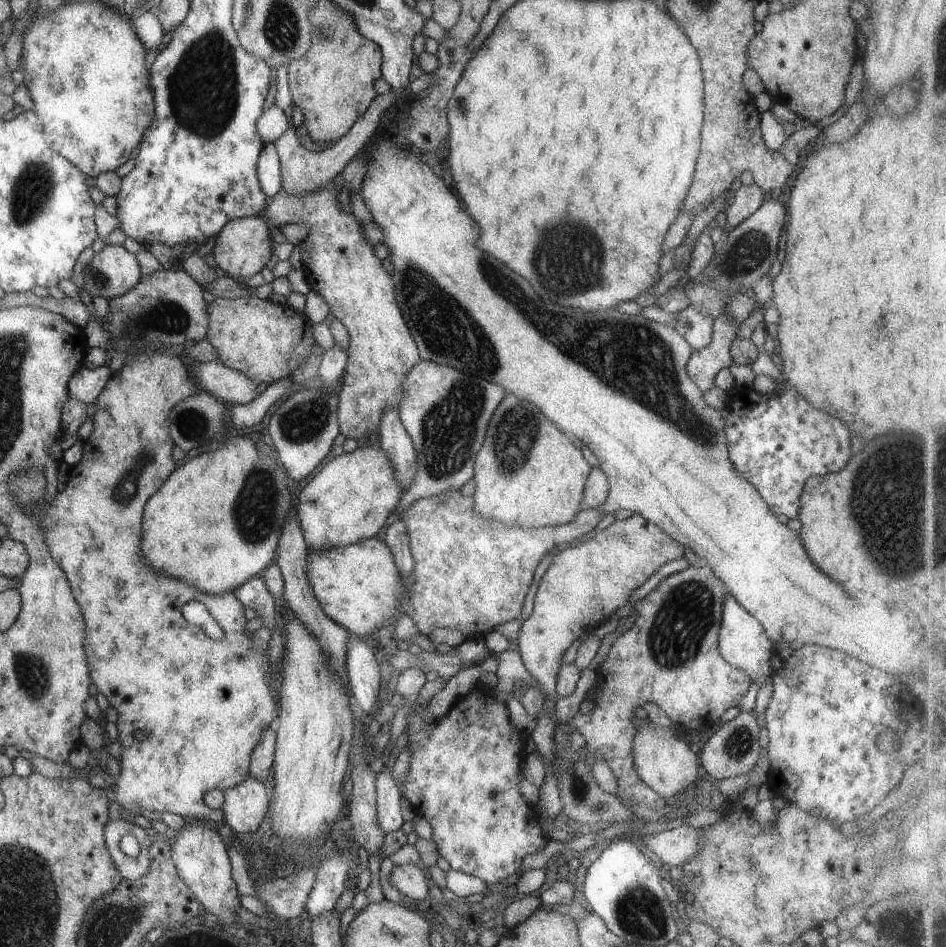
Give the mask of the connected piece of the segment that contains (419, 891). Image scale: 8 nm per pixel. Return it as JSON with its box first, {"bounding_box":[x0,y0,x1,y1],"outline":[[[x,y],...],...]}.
{"bounding_box":[389,863,429,900],"outline":[[[410,863],[393,865],[389,882],[401,896],[407,896],[411,900],[423,900],[429,890],[425,871]]]}

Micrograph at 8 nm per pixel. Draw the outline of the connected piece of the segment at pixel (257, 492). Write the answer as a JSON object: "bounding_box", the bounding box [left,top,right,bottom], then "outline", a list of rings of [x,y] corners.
{"bounding_box":[141,432,292,594],"outline":[[[227,432],[226,436],[218,440],[220,444],[217,448],[200,454],[179,466],[175,466],[167,474],[167,478],[163,480],[163,486],[147,500],[147,504],[143,508],[143,526],[141,526],[141,558],[143,558],[143,564],[147,564],[149,568],[153,568],[159,574],[165,574],[165,576],[175,578],[175,580],[183,580],[183,582],[187,582],[189,586],[193,586],[195,590],[199,590],[203,594],[233,593],[233,590],[239,584],[263,572],[270,565],[271,560],[274,559],[273,556],[275,556],[279,534],[283,530],[285,518],[292,515],[287,514],[289,512],[289,492],[291,492],[289,486],[291,486],[291,483],[283,468],[277,466],[273,458],[261,456],[257,452],[257,444],[240,435],[242,434],[238,432],[236,435],[233,435],[232,432]]]}

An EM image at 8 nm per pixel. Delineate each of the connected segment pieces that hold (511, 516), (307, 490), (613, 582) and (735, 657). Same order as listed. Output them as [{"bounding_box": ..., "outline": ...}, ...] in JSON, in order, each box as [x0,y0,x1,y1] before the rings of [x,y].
[{"bounding_box":[472,393,592,528],"outline":[[[508,393],[501,398],[492,414],[485,428],[483,443],[475,454],[472,477],[475,483],[472,495],[475,514],[521,528],[560,526],[571,522],[573,516],[578,514],[583,484],[592,468],[581,451],[573,446],[574,439],[552,428],[552,423],[543,419],[535,404]]]},{"bounding_box":[294,445,401,548],"outline":[[[368,445],[333,456],[301,488],[294,519],[309,548],[339,548],[374,537],[389,521],[388,517],[396,508],[401,495],[401,488],[395,480],[395,468],[387,460],[387,454],[381,446]]]},{"bounding_box":[517,516,684,701],"outline":[[[629,516],[626,520],[614,520],[605,530],[590,534],[570,548],[561,550],[541,576],[534,594],[533,608],[529,618],[521,624],[517,634],[518,654],[523,666],[541,686],[548,701],[552,701],[556,689],[556,676],[565,651],[583,632],[595,630],[611,616],[611,613],[626,608],[631,593],[643,584],[660,566],[683,555],[684,547],[647,522],[641,516]]]},{"bounding_box":[718,593,772,684],"outline":[[[727,593],[723,608],[721,608],[721,628],[718,638],[718,652],[720,656],[733,668],[741,670],[747,674],[750,681],[757,684],[766,683],[770,678],[770,657],[772,641],[767,638],[767,634],[732,596]]]}]

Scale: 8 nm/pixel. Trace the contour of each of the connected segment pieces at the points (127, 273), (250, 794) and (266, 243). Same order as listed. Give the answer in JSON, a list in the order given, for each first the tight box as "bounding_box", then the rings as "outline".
[{"bounding_box":[80,245,140,301],"outline":[[[105,245],[95,252],[89,264],[83,268],[83,286],[80,291],[92,297],[109,301],[135,286],[139,280],[140,268],[131,252],[121,245]]]},{"bounding_box":[220,775,269,834],"outline":[[[248,775],[239,786],[223,791],[223,797],[220,810],[224,813],[224,829],[252,834],[259,828],[269,804],[268,794],[259,780]]]},{"bounding_box":[208,216,273,282],"outline":[[[255,216],[249,218],[235,218],[227,222],[217,237],[213,239],[208,251],[213,254],[213,261],[226,277],[232,278],[235,282],[239,278],[251,278],[255,276],[261,268],[266,267],[266,263],[272,255],[273,242],[270,238],[266,220],[263,217]]]}]

